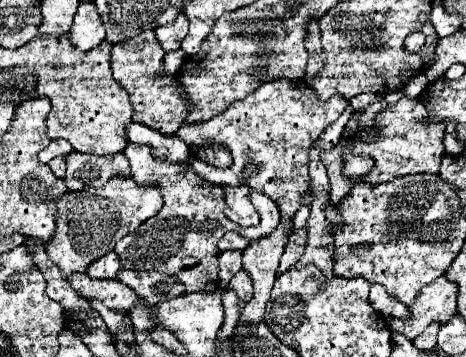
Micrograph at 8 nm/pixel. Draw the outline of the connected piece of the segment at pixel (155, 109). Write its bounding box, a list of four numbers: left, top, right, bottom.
[111,32,189,136]

